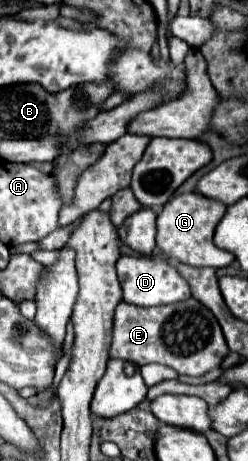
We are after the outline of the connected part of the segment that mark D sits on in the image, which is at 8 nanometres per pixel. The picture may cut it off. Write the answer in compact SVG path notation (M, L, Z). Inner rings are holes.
M158 251L154 259L148 257L120 257L116 263L118 281L124 291L124 301L138 305L138 307L154 307L154 305L168 305L176 301L184 301L190 297L190 287L180 279L176 269L162 259L162 253Z

